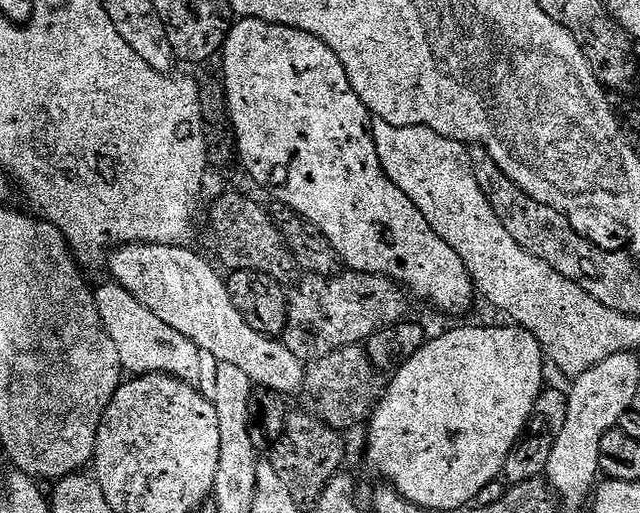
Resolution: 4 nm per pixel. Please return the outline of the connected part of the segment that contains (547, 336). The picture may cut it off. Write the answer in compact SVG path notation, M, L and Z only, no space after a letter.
M374 118L372 120L372 125L373 125L373 140L375 141L375 149L379 153L381 170L385 172L386 177L388 177L388 179L390 179L392 183L396 185L396 187L398 187L399 189L403 189L403 193L407 193L407 197L417 206L417 208L419 209L419 213L423 213L423 217L427 217L427 223L431 225L431 229L435 233L439 233L439 237L443 241L447 241L447 245L451 245L451 249L455 249L455 253L459 253L459 257L463 261L463 265L467 269L467 273L473 279L473 285L476 294L480 296L480 298L482 295L482 297L485 298L486 301L489 302L491 306L498 307L498 309L501 310L502 313L505 314L507 318L509 318L506 320L512 321L514 324L516 324L516 326L522 327L523 330L531 332L534 335L534 337L536 337L541 343L541 349L546 360L548 360L548 362L552 364L552 366L554 363L554 365L557 366L558 369L562 371L563 374L569 375L568 377L576 377L578 375L582 375L583 373L587 373L589 369L599 365L603 361L607 361L607 359L611 357L609 353L609 323L621 323L621 319L617 319L617 311L615 309L607 309L607 305L603 305L599 301L595 301L595 297L591 297L590 295L588 295L588 293L586 293L584 289L582 289L582 287L578 285L578 283L573 283L570 281L570 279L564 279L562 275L560 275L559 273L555 273L555 269L551 269L551 265L547 265L547 261L543 261L539 257L535 257L531 253L527 253L527 249L523 249L523 245L519 245L519 241L515 241L515 237L511 237L511 233L507 233L507 229L503 225L503 221L499 221L499 217L495 213L495 209L491 209L491 205L487 204L485 199L482 198L481 192L477 191L477 184L476 182L473 182L473 161L471 158L471 151L470 148L466 146L466 144L460 143L459 141L455 141L454 139L448 139L447 137L443 137L439 133L435 133L434 131L432 131L431 129L427 129L426 127L396 127L395 125L391 125L387 121L383 121L382 119L379 118Z

